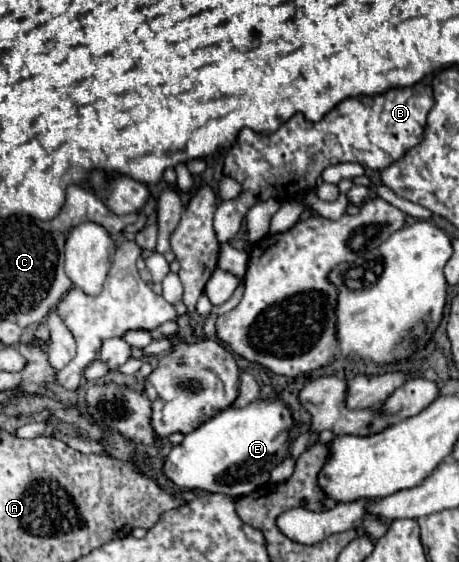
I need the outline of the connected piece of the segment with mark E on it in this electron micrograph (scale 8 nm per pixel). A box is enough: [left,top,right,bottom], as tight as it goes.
[162,400,292,496]

